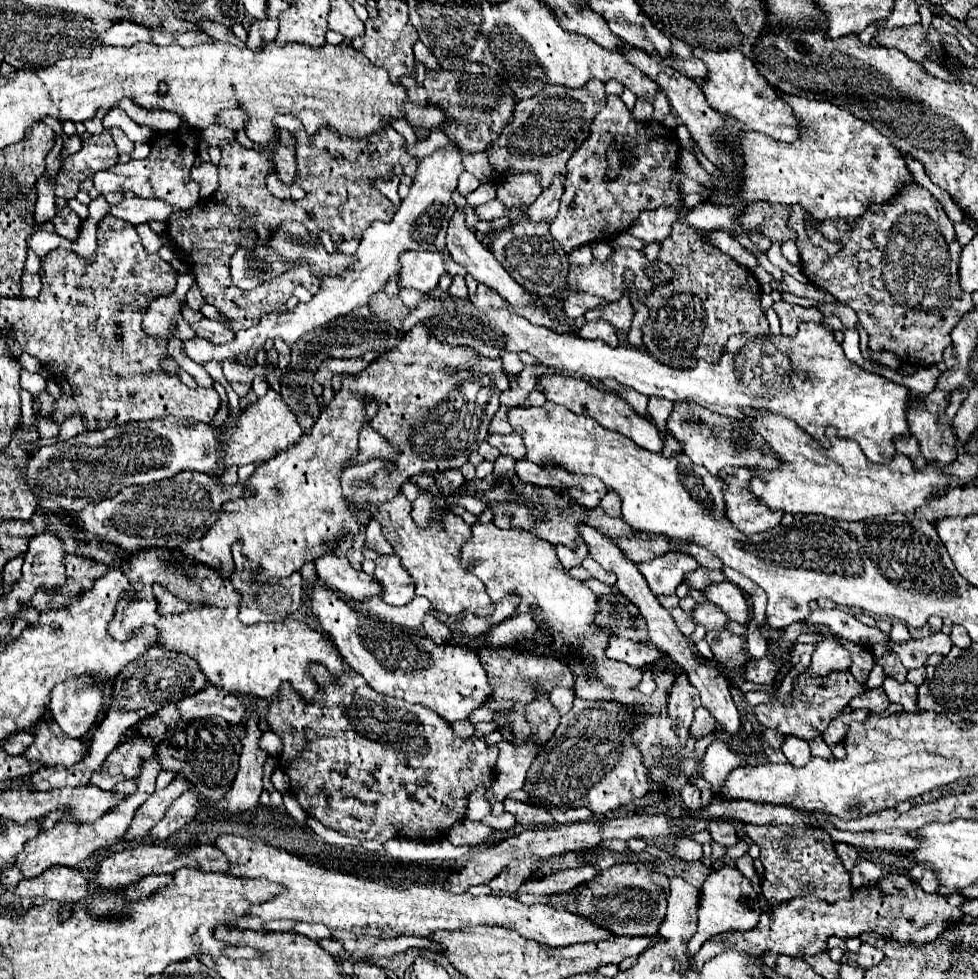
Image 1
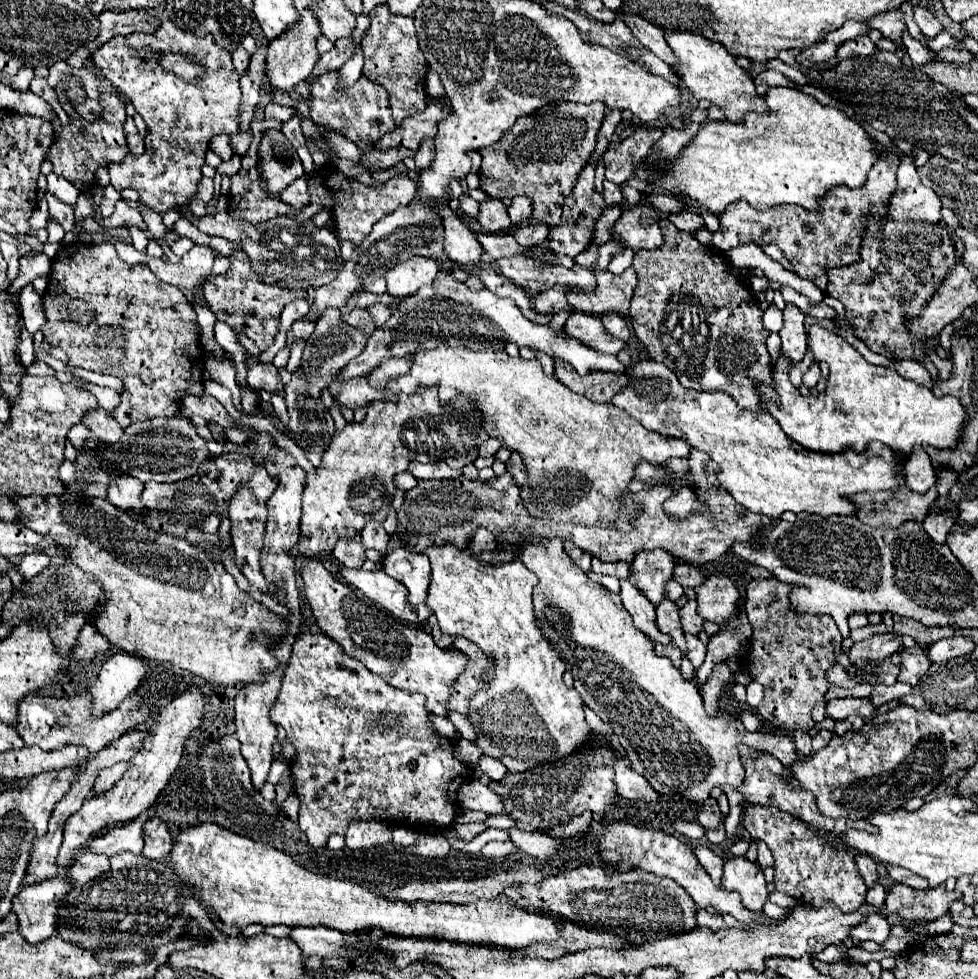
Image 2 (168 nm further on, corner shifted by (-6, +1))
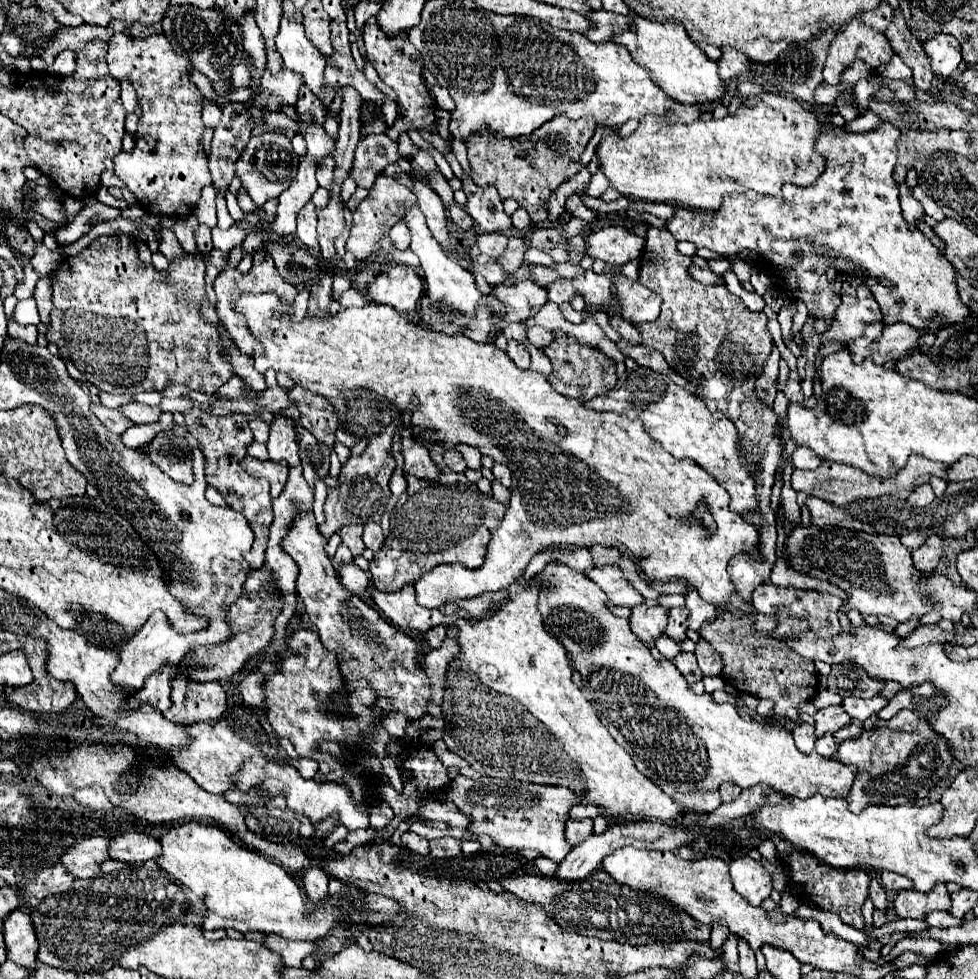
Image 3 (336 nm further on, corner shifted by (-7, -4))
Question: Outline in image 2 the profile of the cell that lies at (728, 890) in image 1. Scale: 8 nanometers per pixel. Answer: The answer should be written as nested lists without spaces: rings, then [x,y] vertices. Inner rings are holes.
[[[730,858],[724,864],[722,886],[730,892],[738,892],[744,908],[750,912],[760,912],[768,902],[766,880],[758,864],[748,858]]]

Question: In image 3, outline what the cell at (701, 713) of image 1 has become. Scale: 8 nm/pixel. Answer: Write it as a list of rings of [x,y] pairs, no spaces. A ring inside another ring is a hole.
[[[699,639],[695,643],[695,657],[697,657],[697,663],[699,663],[703,675],[721,675],[723,659],[705,639]]]

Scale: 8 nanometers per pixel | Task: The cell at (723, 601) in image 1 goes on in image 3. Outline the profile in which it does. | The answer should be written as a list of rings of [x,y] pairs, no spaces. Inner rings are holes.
[[[695,589],[687,591],[685,607],[689,609],[689,623],[687,623],[687,627],[693,629],[693,631],[699,631],[703,623],[709,623],[709,621],[715,619],[717,607],[707,603],[707,601],[703,601]]]

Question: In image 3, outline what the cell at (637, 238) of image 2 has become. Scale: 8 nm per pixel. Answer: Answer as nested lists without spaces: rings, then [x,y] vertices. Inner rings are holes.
[[[603,227],[601,231],[587,235],[589,249],[585,251],[593,259],[601,259],[611,267],[621,267],[627,261],[637,259],[643,253],[645,241],[623,227]]]

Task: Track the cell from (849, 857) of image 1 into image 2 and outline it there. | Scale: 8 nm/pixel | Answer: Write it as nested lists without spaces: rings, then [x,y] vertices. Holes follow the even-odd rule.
[[[858,854],[854,860],[856,860],[856,866],[858,866],[860,876],[864,878],[866,886],[870,888],[870,886],[876,882],[876,878],[878,878],[878,868],[876,868],[876,862],[874,862],[870,856],[860,856],[860,854]]]

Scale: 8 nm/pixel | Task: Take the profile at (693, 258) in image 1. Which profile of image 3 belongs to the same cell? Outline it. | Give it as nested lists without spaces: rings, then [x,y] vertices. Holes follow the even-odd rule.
[[[651,227],[647,233],[647,241],[645,241],[645,249],[641,255],[641,273],[639,273],[639,281],[647,287],[653,289],[655,293],[659,293],[663,297],[663,305],[661,305],[661,315],[655,323],[643,323],[637,325],[637,329],[641,331],[643,337],[643,345],[645,347],[653,347],[659,353],[665,355],[665,359],[669,361],[669,365],[685,379],[689,379],[693,383],[699,385],[699,395],[705,401],[705,405],[709,405],[709,409],[717,409],[721,413],[725,413],[725,417],[729,417],[729,421],[733,421],[739,437],[741,437],[741,449],[749,449],[749,453],[753,453],[753,457],[761,457],[761,477],[757,477],[757,501],[761,501],[761,513],[745,513],[745,515],[755,515],[755,517],[747,517],[747,521],[755,523],[761,529],[761,539],[759,539],[759,549],[765,555],[767,561],[753,561],[747,555],[735,555],[729,561],[729,575],[733,579],[733,583],[737,585],[737,593],[749,601],[751,599],[751,591],[769,581],[769,573],[775,565],[775,515],[771,509],[771,487],[775,483],[775,469],[779,465],[781,459],[781,441],[773,437],[775,429],[777,429],[777,415],[773,413],[773,409],[761,401],[757,401],[755,395],[755,379],[759,377],[761,369],[763,369],[763,361],[769,357],[773,341],[771,341],[771,333],[767,329],[767,317],[765,313],[753,313],[749,311],[743,301],[739,297],[735,297],[733,293],[727,291],[727,287],[707,287],[701,285],[699,281],[695,281],[689,275],[689,265],[691,265],[691,257],[685,257],[677,251],[675,247],[675,237],[667,231],[667,229],[655,229]]]

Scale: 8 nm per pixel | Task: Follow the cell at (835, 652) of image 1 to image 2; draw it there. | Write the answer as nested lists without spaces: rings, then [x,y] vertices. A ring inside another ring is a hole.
[[[874,634],[868,640],[856,642],[852,644],[852,648],[848,650],[848,658],[852,664],[856,662],[882,662],[888,656],[892,656],[894,652],[900,652],[902,648],[902,640],[896,634]]]

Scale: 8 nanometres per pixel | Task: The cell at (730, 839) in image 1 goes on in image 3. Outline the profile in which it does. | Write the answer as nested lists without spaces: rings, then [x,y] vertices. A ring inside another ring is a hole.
[[[691,791],[691,793],[673,793],[675,801],[681,801],[687,809],[697,811],[697,813],[711,813],[721,805],[721,797],[717,791],[701,793],[701,791]]]

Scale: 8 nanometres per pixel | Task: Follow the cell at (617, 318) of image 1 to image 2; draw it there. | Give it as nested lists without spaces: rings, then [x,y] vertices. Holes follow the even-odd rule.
[[[628,268],[622,274],[612,274],[610,270],[596,272],[598,288],[594,292],[574,290],[568,294],[568,302],[574,310],[588,312],[590,316],[602,316],[604,312],[616,312],[628,316],[630,298],[636,288],[636,272]]]

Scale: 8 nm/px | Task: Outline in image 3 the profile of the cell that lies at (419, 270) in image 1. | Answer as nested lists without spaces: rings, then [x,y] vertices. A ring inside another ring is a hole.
[[[405,265],[387,267],[379,273],[365,289],[365,299],[373,303],[385,303],[397,309],[399,313],[409,313],[417,307],[417,301],[423,295],[423,279]]]

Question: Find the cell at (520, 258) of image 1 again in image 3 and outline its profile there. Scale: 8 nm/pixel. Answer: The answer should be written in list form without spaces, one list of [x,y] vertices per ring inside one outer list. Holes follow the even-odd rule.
[[[481,233],[477,237],[477,245],[481,253],[489,255],[491,259],[497,259],[507,247],[507,237],[503,233]]]

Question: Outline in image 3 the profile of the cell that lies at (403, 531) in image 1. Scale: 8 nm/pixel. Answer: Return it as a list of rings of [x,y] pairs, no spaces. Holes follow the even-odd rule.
[[[517,581],[507,589],[507,591],[499,591],[499,593],[485,593],[481,597],[475,597],[475,599],[469,599],[469,601],[459,601],[459,603],[453,603],[453,605],[445,605],[441,611],[457,611],[457,609],[465,609],[465,611],[471,611],[475,615],[475,619],[479,621],[467,621],[467,619],[457,619],[453,625],[447,627],[447,637],[455,639],[459,643],[459,657],[453,659],[449,663],[449,669],[447,669],[447,681],[445,681],[445,697],[443,697],[443,705],[441,705],[441,711],[443,711],[443,721],[445,721],[445,727],[443,727],[443,741],[447,745],[447,749],[459,757],[463,757],[469,767],[473,771],[479,771],[487,777],[495,777],[495,779],[503,779],[503,781],[527,781],[527,783],[537,783],[537,785],[557,785],[557,787],[567,787],[571,789],[573,793],[577,793],[577,797],[581,797],[581,803],[583,805],[595,805],[595,807],[605,807],[609,809],[613,815],[617,817],[627,817],[627,815],[633,815],[637,819],[643,819],[643,821],[657,821],[657,823],[667,823],[667,825],[679,825],[681,823],[681,817],[685,813],[685,807],[681,803],[675,803],[667,793],[663,793],[657,785],[653,785],[653,781],[649,777],[645,777],[641,771],[637,771],[635,763],[633,763],[633,757],[611,737],[611,733],[607,731],[607,727],[599,721],[593,705],[583,697],[581,689],[573,683],[571,675],[573,675],[573,669],[569,665],[569,657],[563,649],[561,643],[557,643],[555,637],[551,637],[545,627],[543,627],[543,619],[541,619],[541,613],[537,609],[537,599],[539,599],[539,591],[537,589],[531,589],[531,587],[525,587],[525,585],[519,585]],[[489,605],[499,605],[499,611],[493,613],[493,615],[487,615],[487,609]]]

